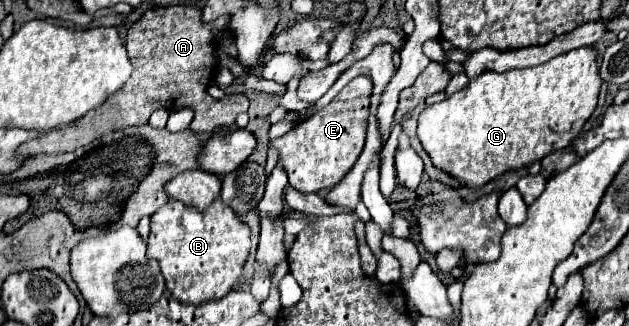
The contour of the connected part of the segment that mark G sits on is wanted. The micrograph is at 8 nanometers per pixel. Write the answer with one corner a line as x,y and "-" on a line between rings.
594,46
570,50
534,68
508,70
502,74
484,72
476,80
470,80
464,90
426,108
418,118
418,138
438,170
450,174
468,188
482,188
508,170
530,166
552,152
566,150
592,116
600,84

